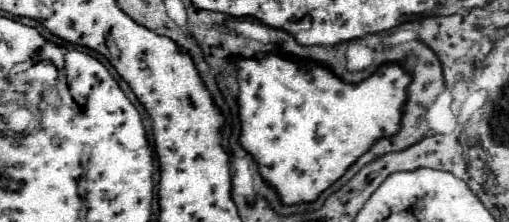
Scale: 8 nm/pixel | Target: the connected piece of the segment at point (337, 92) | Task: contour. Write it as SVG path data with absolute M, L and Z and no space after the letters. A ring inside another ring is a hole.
M276 52L258 58L236 58L236 72L240 84L238 104L242 120L240 144L256 158L262 178L278 190L284 204L316 200L318 194L336 182L378 138L394 136L400 128L406 86L410 84L410 74L406 74L400 64L384 64L364 82L346 84L324 66L296 62Z

